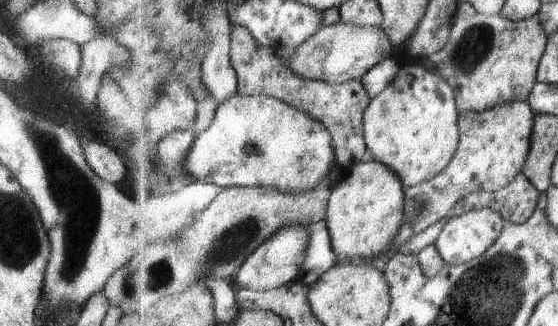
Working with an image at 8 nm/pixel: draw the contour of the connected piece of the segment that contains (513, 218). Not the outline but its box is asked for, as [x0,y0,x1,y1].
[453,173,542,223]

